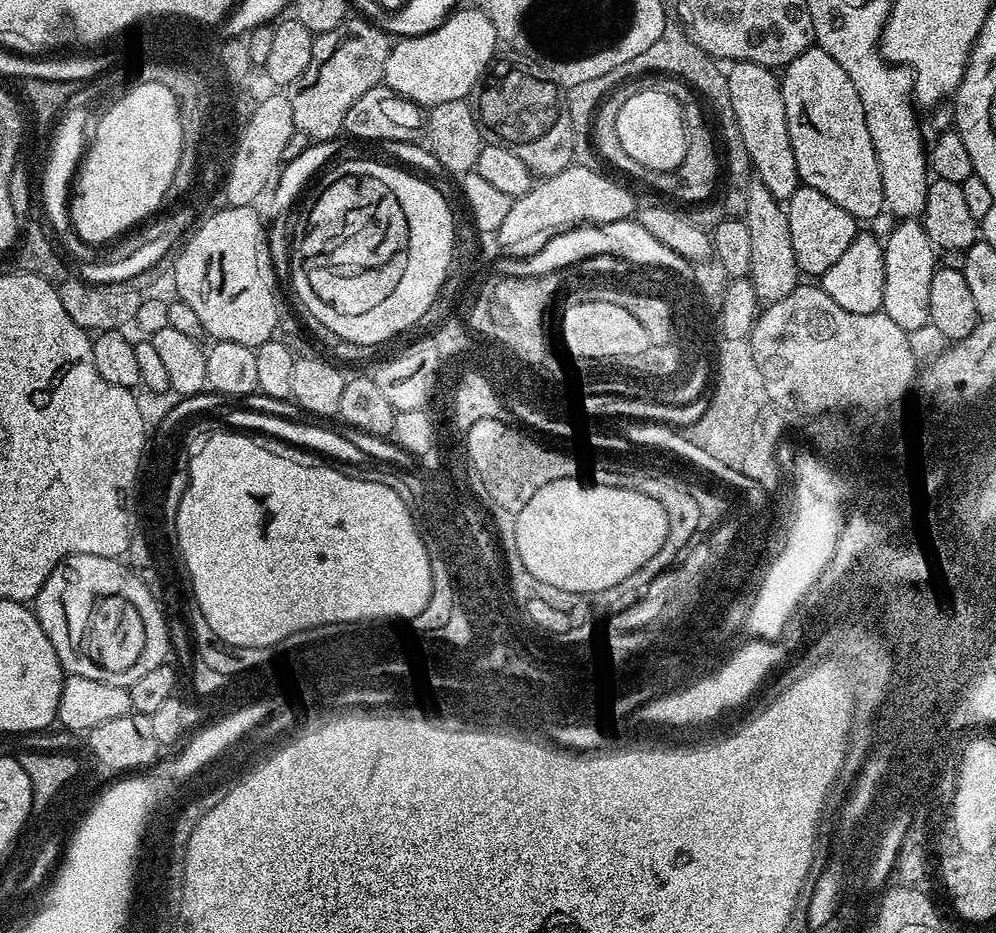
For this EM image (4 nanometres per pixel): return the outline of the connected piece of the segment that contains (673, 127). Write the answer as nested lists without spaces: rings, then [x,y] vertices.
[[[642,90],[622,104],[622,110],[618,110],[617,120],[618,142],[622,142],[622,150],[634,158],[642,166],[646,166],[655,172],[673,172],[686,158],[686,142],[688,141],[688,129],[684,126],[684,111],[680,108],[679,102],[662,94],[657,90]]]

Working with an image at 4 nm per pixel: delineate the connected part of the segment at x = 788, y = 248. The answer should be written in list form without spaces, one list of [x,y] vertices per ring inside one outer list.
[[[749,183],[746,190],[746,210],[742,215],[750,234],[750,262],[747,275],[756,290],[757,301],[771,302],[786,298],[801,283],[802,273],[794,258],[794,242],[790,242],[790,222],[785,205],[776,200],[766,186]]]

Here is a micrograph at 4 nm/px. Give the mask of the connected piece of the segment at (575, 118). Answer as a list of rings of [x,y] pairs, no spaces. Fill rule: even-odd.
[[[665,27],[662,38],[654,42],[644,53],[637,58],[610,70],[610,74],[602,74],[602,78],[589,78],[586,82],[578,82],[578,86],[570,86],[564,92],[564,106],[568,109],[570,126],[572,127],[572,143],[577,149],[588,148],[590,133],[592,131],[592,118],[596,115],[596,109],[600,107],[601,100],[617,86],[623,84],[637,73],[663,74],[684,81],[697,97],[705,96],[707,107],[716,106],[716,112],[720,112],[720,120],[715,124],[724,124],[724,136],[732,136],[737,128],[732,128],[734,112],[728,112],[730,103],[730,90],[728,89],[728,77],[725,69],[713,57],[708,56],[699,48],[684,31],[683,27]],[[641,68],[639,72],[636,72]],[[700,95],[700,96],[699,96]]]

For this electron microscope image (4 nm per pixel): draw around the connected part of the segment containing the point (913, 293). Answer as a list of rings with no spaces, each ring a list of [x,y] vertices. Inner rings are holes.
[[[904,218],[883,241],[885,260],[884,302],[882,311],[907,333],[926,326],[930,321],[930,278],[934,278],[938,267],[937,249],[924,232],[921,221],[916,218]]]

